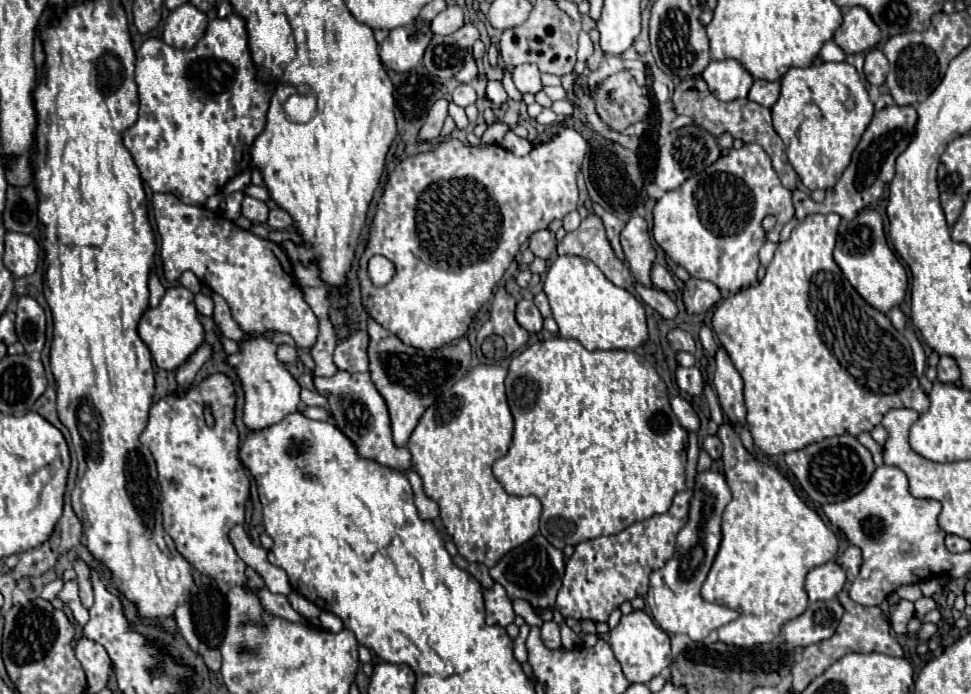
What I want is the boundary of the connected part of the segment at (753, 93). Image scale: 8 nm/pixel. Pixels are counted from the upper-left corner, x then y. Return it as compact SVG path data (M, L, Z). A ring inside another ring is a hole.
M755 80L751 90L749 90L749 98L761 106L771 108L777 98L779 98L779 82L769 82L769 80Z

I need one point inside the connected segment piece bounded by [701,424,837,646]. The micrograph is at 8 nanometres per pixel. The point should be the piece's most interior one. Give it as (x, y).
(770, 539)

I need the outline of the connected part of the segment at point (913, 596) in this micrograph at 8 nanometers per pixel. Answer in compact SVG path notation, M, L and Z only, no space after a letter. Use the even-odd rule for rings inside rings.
M917 583L902 586L897 591L897 594L901 599L906 599L913 603L923 597L923 594Z

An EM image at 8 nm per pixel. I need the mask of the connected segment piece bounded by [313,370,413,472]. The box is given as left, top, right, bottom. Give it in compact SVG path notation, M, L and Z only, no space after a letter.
M337 370L335 376L315 376L313 378L315 390L327 398L327 408L331 412L333 424L355 444L355 450L361 458L379 462L381 466L395 470L395 472L407 472L407 468L413 470L413 460L407 448L397 448L391 438L391 422L389 412L385 406L385 400L373 386L369 372L343 372Z

